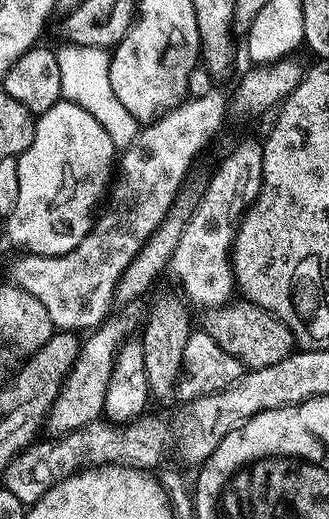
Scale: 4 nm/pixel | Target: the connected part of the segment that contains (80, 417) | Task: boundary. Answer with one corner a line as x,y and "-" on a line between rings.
105,320
99,328
87,333
88,340
86,336
81,343
77,360
68,372
52,408
48,411
46,423
50,431
56,432
55,434
76,432
82,426
92,424
103,417
106,386
110,382
110,374
116,361
116,355
112,353
112,344
116,344
116,336
120,336
120,332
129,335
127,330
120,328
120,322
110,324

